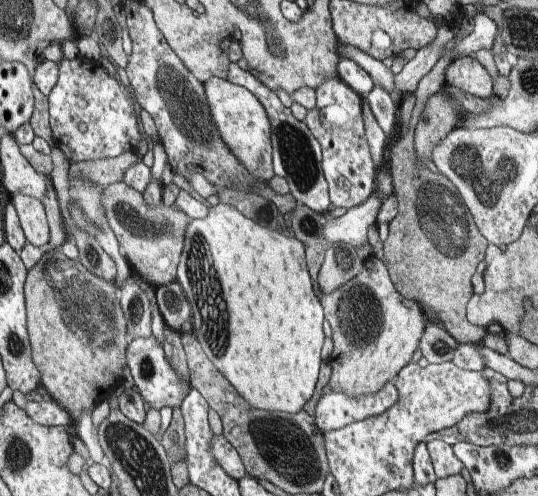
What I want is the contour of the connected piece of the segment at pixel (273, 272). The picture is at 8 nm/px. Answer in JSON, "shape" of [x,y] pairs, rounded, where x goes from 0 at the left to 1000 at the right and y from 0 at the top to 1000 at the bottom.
{"shape":[[[407,407],[401,415],[387,413],[387,429],[375,442],[353,444],[346,456],[344,484],[340,486],[340,504],[335,534],[329,538],[327,563],[338,575],[346,603],[357,619],[357,659],[361,659],[361,675],[372,688],[379,712],[387,724],[414,752],[414,758],[442,786],[442,792],[474,823],[498,827],[507,831],[535,831],[548,835],[559,829],[572,813],[574,804],[587,788],[589,768],[595,760],[599,732],[599,696],[602,696],[602,667],[599,667],[599,651],[602,651],[604,627],[599,617],[576,554],[572,554],[572,538],[569,538],[567,494],[550,478],[528,474],[517,460],[500,460],[487,454],[485,448],[459,440],[437,413]]]}

